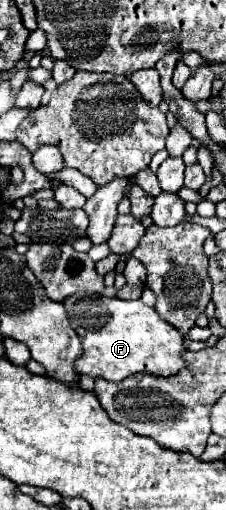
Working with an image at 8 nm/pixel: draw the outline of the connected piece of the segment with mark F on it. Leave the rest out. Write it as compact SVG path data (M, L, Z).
M73 294L63 300L63 306L83 344L83 354L75 362L79 374L119 382L137 372L171 376L185 366L181 360L181 350L185 348L183 336L161 320L155 308L145 306L141 300L123 302L119 298L101 296L99 302L99 294Z

